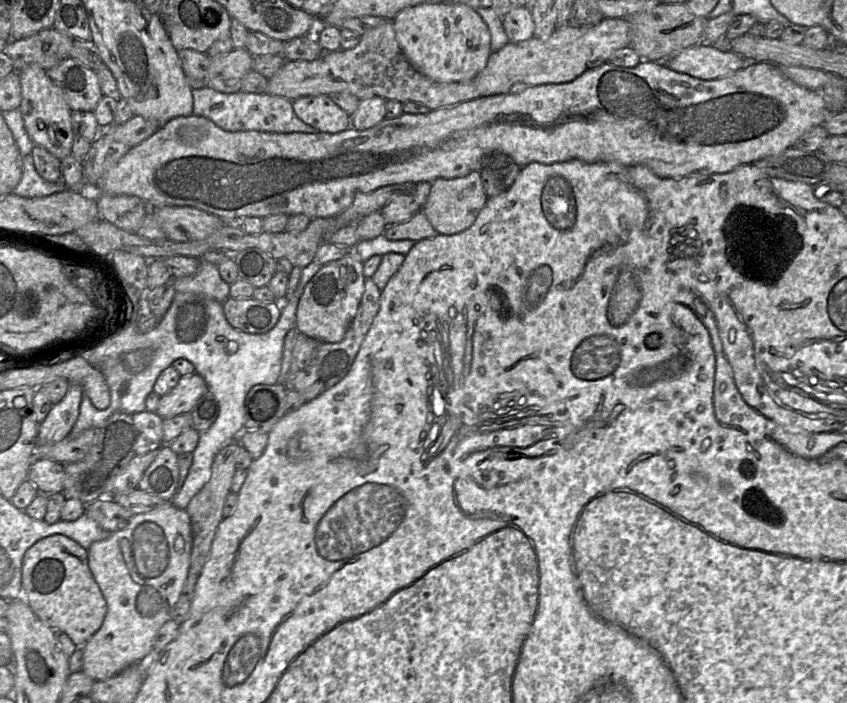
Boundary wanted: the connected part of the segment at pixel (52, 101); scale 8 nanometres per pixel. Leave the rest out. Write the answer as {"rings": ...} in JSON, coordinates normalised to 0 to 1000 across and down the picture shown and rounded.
{"rings":[[[37,91],[20,101],[24,107],[26,142],[24,158],[30,183],[40,206],[51,209],[70,228],[85,219],[86,181],[85,156],[81,154],[74,129],[55,107],[54,100]]]}

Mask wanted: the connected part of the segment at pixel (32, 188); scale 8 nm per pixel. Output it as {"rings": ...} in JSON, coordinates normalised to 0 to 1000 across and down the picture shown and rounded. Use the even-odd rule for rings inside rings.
{"rings":[[[37,219],[26,226],[26,250],[14,276],[27,282],[48,282],[78,270],[74,256],[57,259],[43,243]]]}

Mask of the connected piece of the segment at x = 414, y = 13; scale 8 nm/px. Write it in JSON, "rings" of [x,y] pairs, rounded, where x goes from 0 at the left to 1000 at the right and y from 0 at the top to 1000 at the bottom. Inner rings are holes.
{"rings":[[[501,4],[471,17],[464,27],[469,60],[484,91],[502,110],[523,118],[553,117],[574,94],[580,74],[579,44],[561,13],[543,4]]]}

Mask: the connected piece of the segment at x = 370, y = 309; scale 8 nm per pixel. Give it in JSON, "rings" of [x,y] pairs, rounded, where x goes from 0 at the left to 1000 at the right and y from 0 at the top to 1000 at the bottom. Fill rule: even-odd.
{"rings":[[[438,395],[431,398],[430,417],[421,447],[401,486],[386,488],[355,474],[352,475],[345,501],[342,526],[335,543],[339,556],[351,556],[364,572],[378,563],[409,535],[447,441],[450,415]]]}

